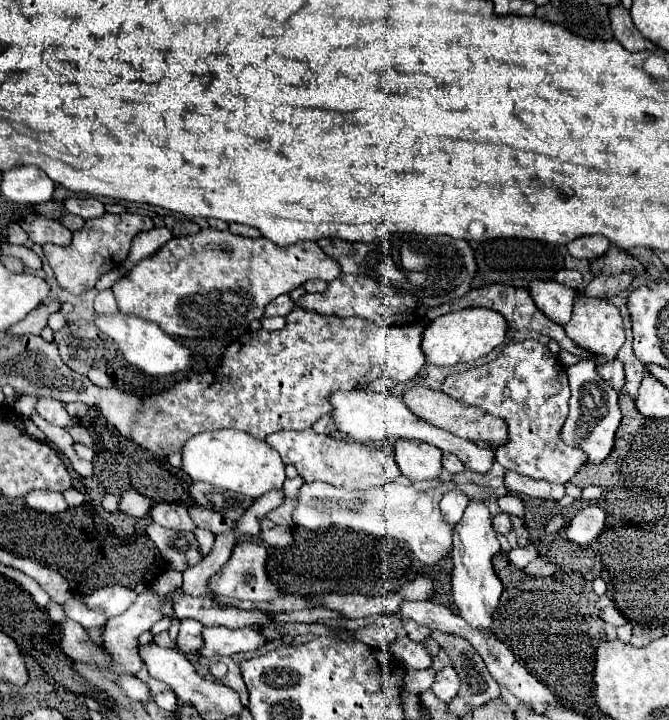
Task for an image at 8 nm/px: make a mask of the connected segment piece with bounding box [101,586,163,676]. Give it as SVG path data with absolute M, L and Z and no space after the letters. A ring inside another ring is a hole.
M151 586L145 588L145 592L139 594L139 598L135 600L133 606L129 606L127 612L123 612L121 616L113 616L107 620L105 628L101 630L101 648L111 656L111 672L115 676L121 676L121 674L129 674L129 676L135 676L143 662L139 660L139 654L137 654L137 640L139 636L149 630L157 620L161 620L163 616L159 616L159 600L163 600L163 596L157 596Z

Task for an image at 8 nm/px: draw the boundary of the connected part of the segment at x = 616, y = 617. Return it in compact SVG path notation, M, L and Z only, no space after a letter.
M611 604L600 611L599 618L613 624L613 626L623 626L627 620L621 616L621 612L615 608L614 604Z

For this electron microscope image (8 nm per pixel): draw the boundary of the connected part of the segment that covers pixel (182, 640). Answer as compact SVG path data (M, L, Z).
M181 620L179 636L177 636L177 650L187 656L199 656L199 650L203 648L201 638L203 626L195 620Z

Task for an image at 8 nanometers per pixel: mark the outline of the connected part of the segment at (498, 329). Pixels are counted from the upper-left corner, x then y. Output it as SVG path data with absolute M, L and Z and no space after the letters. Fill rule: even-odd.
M465 308L465 310L435 318L433 324L427 326L421 346L425 352L427 364L453 366L459 362L471 362L481 356L487 356L493 348L503 344L507 328L509 326L503 320L503 316L499 316L499 312L493 312L489 308Z

